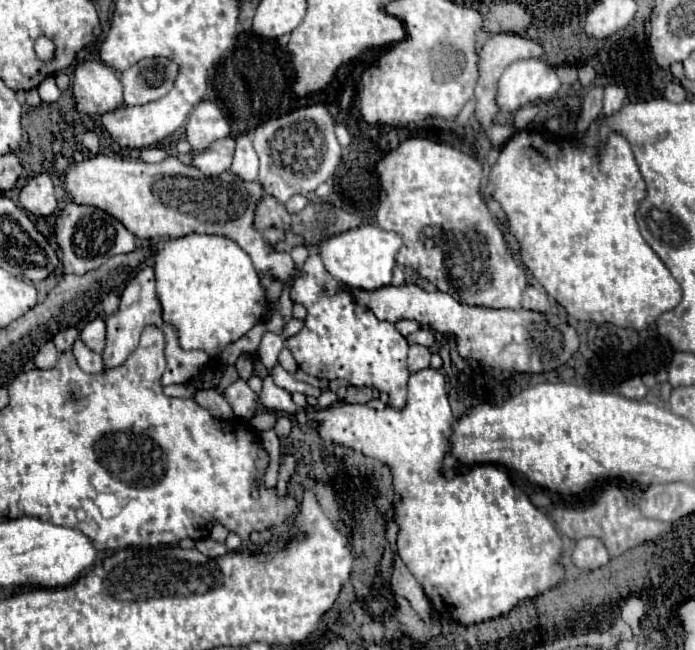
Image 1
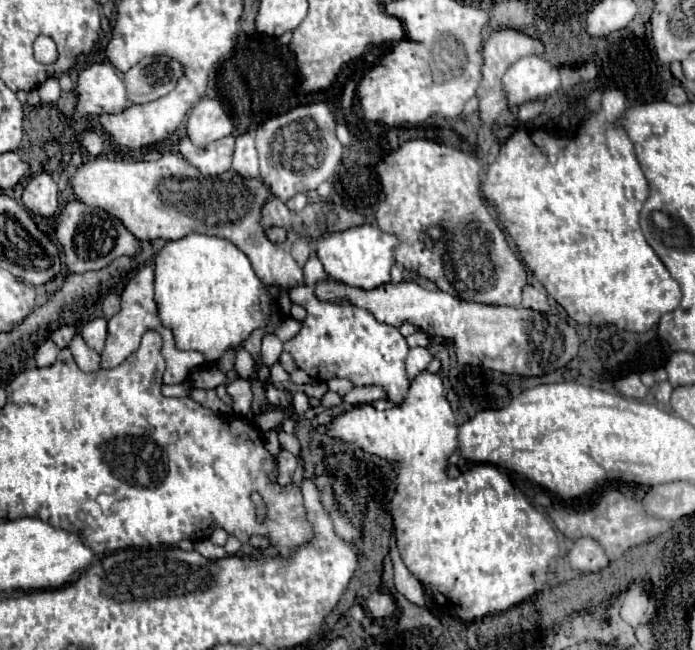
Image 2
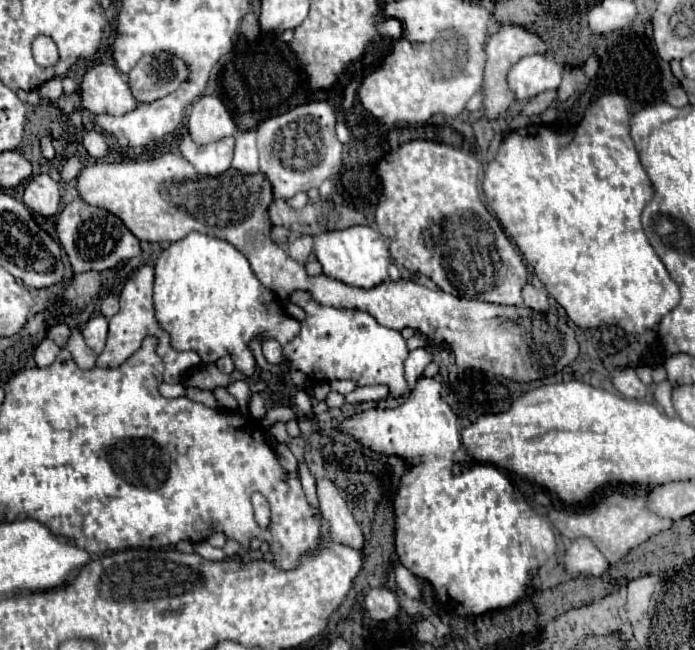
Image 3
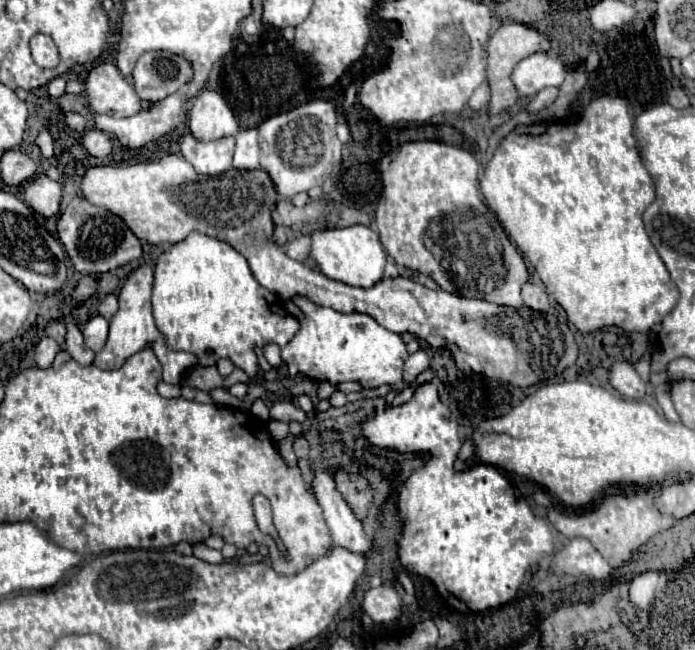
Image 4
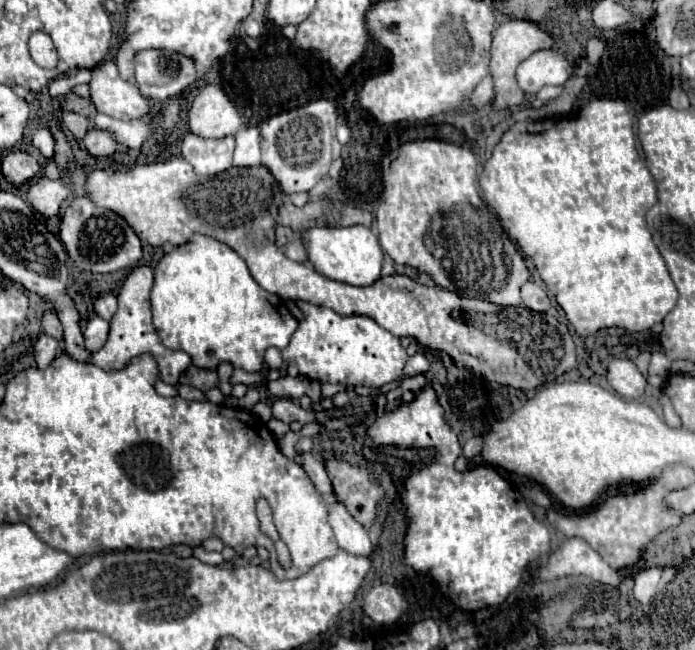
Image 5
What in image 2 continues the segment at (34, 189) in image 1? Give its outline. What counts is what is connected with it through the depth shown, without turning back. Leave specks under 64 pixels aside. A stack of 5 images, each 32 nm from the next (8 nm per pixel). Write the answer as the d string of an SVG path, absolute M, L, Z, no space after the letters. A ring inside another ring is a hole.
M46 172L32 176L24 188L22 204L38 216L54 216L58 210L58 184Z

